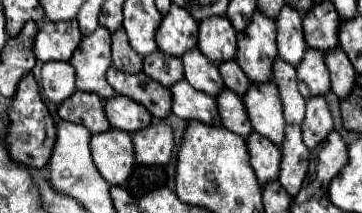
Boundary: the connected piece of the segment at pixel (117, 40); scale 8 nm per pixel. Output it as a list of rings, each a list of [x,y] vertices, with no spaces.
[[[118,28],[112,34],[112,64],[128,74],[142,72],[142,56],[138,56],[128,44],[124,28]]]

